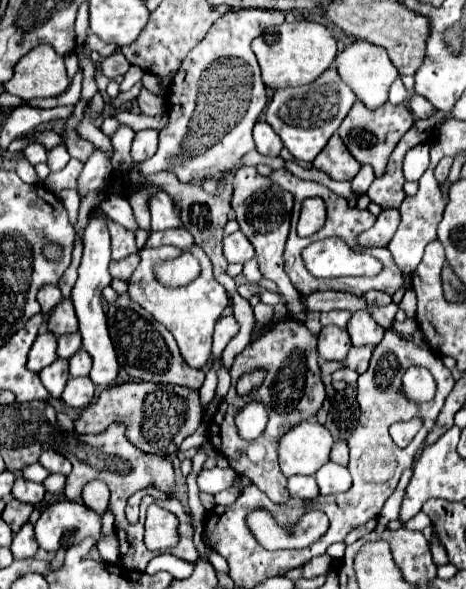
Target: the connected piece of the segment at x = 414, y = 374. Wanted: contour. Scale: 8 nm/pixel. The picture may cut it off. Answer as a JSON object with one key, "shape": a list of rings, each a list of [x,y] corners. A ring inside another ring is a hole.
{"shape":[[[409,367],[403,375],[403,389],[415,401],[429,401],[435,393],[435,381],[425,367]]]}

